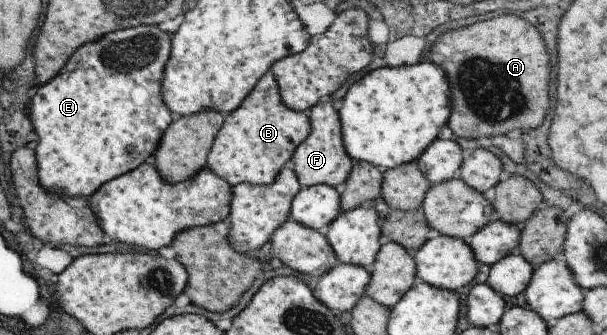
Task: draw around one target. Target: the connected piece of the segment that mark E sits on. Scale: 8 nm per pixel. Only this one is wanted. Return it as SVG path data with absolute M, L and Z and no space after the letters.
M138 25L136 27L124 28L118 32L109 32L94 42L83 44L72 56L70 60L64 64L64 68L49 80L46 84L40 86L38 93L31 100L28 110L31 122L34 126L34 132L38 134L38 145L35 148L36 164L38 164L38 178L40 178L40 186L57 196L70 197L89 197L109 180L118 178L146 162L146 158L155 154L162 135L166 129L172 124L174 114L168 110L168 106L164 104L162 98L162 74L164 74L164 66L170 58L170 50L172 50L172 35L162 31L157 25Z

